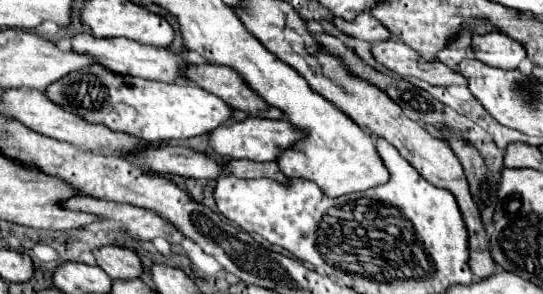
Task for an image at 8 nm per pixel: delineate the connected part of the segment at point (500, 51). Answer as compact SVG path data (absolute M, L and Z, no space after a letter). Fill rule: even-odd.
M501 32L473 34L471 48L477 60L503 70L517 68L519 62L525 58L525 48L509 36L503 36Z

